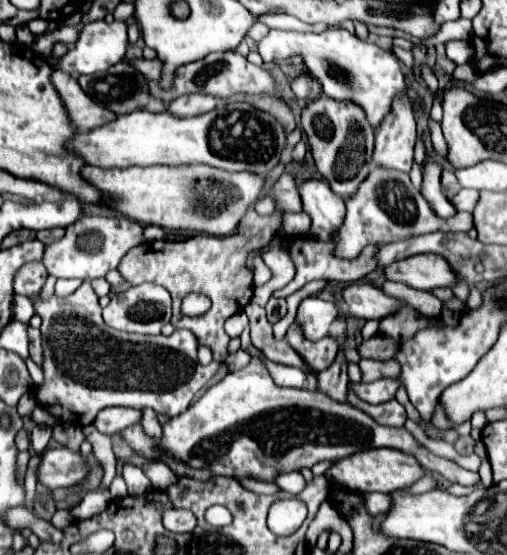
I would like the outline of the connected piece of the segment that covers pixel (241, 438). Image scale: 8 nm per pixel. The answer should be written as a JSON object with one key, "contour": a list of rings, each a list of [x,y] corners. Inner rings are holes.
{"contour":[[[251,358],[251,362],[233,372],[227,374],[221,382],[217,382],[213,388],[209,388],[189,410],[183,414],[171,418],[167,424],[163,424],[163,440],[161,448],[175,458],[187,462],[193,468],[209,468],[213,474],[219,476],[253,476],[257,480],[271,482],[275,474],[281,472],[293,472],[303,466],[311,468],[313,464],[321,460],[339,460],[347,458],[355,452],[371,450],[371,448],[395,448],[405,454],[411,454],[419,458],[419,464],[433,474],[441,474],[449,482],[457,484],[475,484],[479,482],[479,474],[461,468],[449,458],[441,458],[433,452],[429,452],[425,446],[421,446],[413,434],[405,428],[391,428],[377,424],[369,414],[363,410],[341,402],[335,402],[323,392],[309,392],[309,390],[297,390],[297,388],[281,388],[273,382],[267,366],[261,358]]]}

